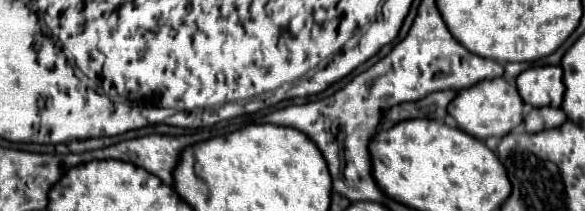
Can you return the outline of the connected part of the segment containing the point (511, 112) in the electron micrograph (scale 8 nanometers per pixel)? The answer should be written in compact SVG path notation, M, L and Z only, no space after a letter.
M494 78L494 80L482 80L470 88L460 90L458 98L454 98L454 102L450 102L448 114L456 120L460 130L468 132L474 138L480 138L480 140L486 140L488 136L502 138L508 132L512 132L516 126L522 124L524 102L514 84L506 82L504 78Z

